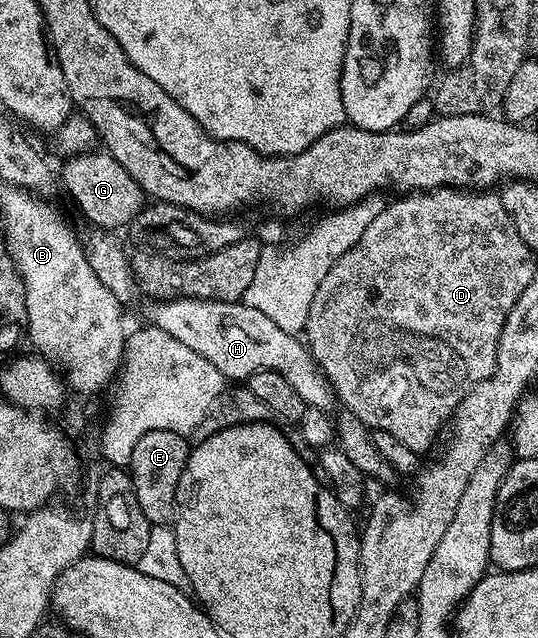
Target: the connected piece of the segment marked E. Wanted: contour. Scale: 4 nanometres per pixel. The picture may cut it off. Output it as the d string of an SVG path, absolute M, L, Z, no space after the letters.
M151 431L139 438L131 455L128 472L139 496L139 508L147 516L150 526L173 526L177 521L177 485L189 459L191 447L187 438L173 431Z

